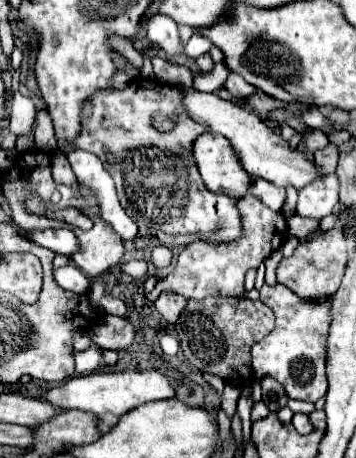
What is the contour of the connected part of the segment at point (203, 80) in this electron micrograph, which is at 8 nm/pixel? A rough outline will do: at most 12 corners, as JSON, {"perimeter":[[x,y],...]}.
{"perimeter":[[216,63],[211,73],[193,77],[193,87],[217,93],[223,87],[229,69]]}

